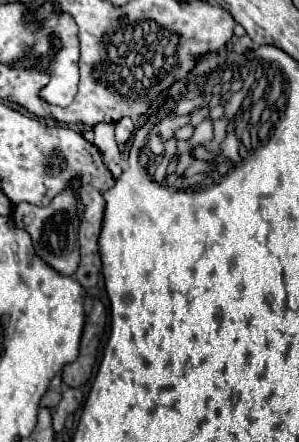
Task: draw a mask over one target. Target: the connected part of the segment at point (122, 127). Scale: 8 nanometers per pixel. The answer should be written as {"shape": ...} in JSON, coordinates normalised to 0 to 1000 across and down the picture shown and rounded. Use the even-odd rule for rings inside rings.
{"shape":[[[431,265],[398,269],[398,274],[385,278],[385,319],[391,319],[398,328],[418,328],[418,324],[431,319],[431,310],[445,305],[445,296],[452,296],[452,287],[445,287],[445,274],[438,274]]]}

